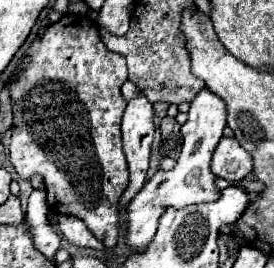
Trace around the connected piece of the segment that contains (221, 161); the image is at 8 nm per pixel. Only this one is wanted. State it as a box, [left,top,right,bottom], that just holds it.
[210,138,252,182]

